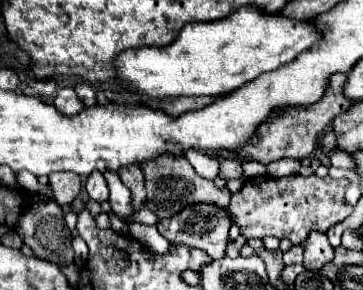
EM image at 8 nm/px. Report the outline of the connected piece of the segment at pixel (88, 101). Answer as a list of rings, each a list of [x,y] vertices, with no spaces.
[[[78,83],[78,85],[76,85],[76,93],[78,93],[78,99],[82,99],[84,107],[94,107],[94,105],[98,105],[98,101],[96,101],[96,91],[92,89],[92,85],[88,85],[88,83]]]

